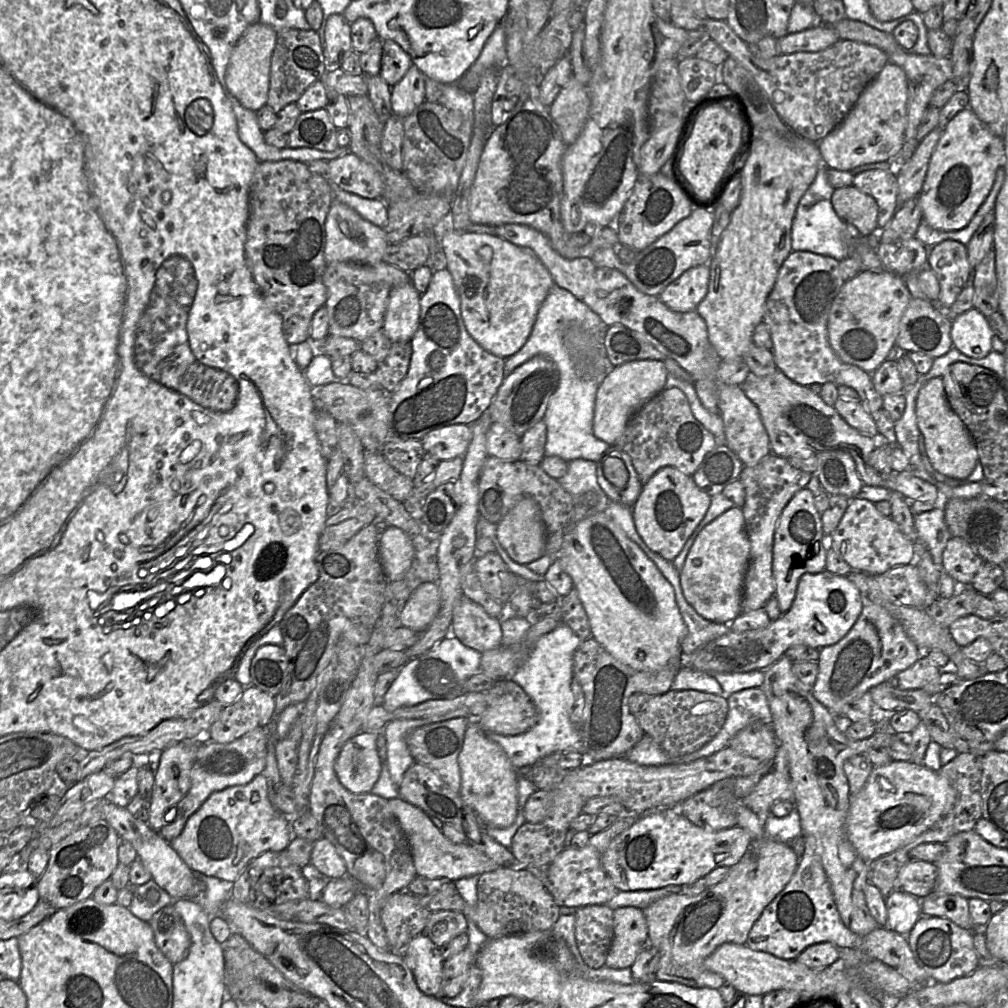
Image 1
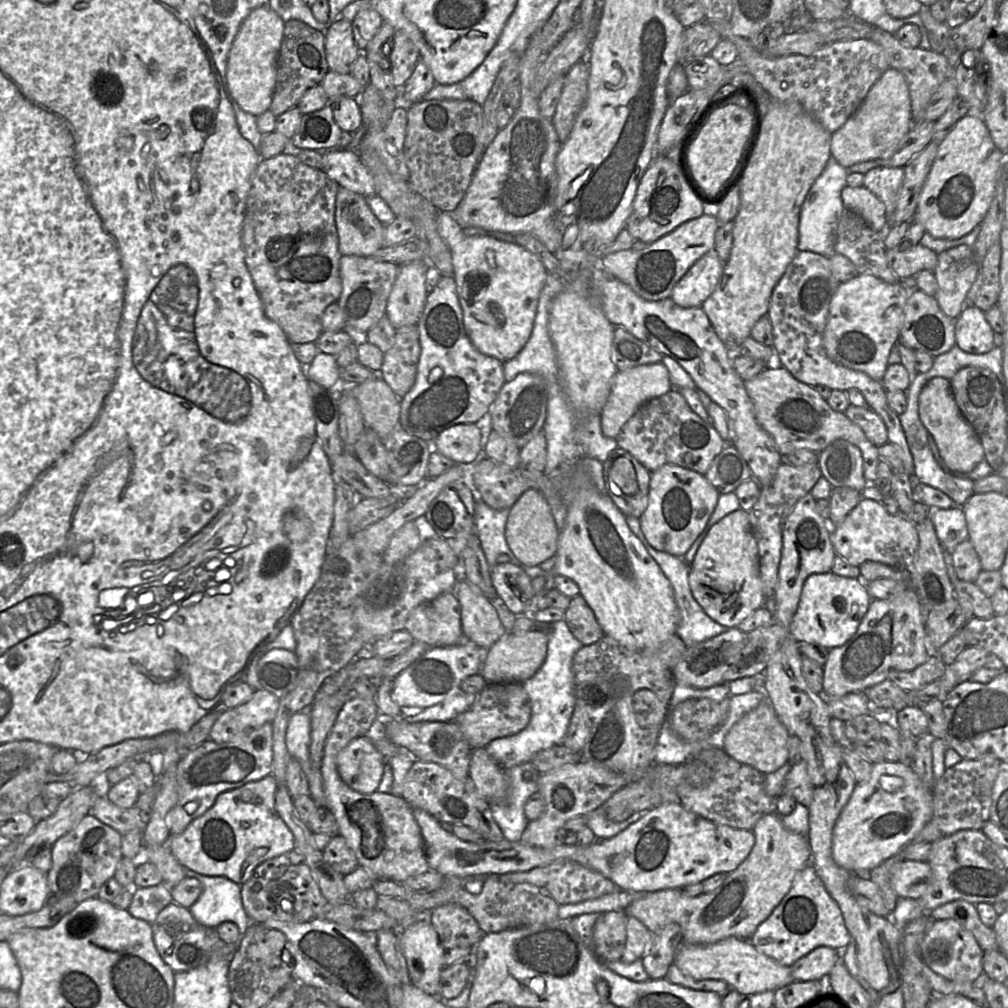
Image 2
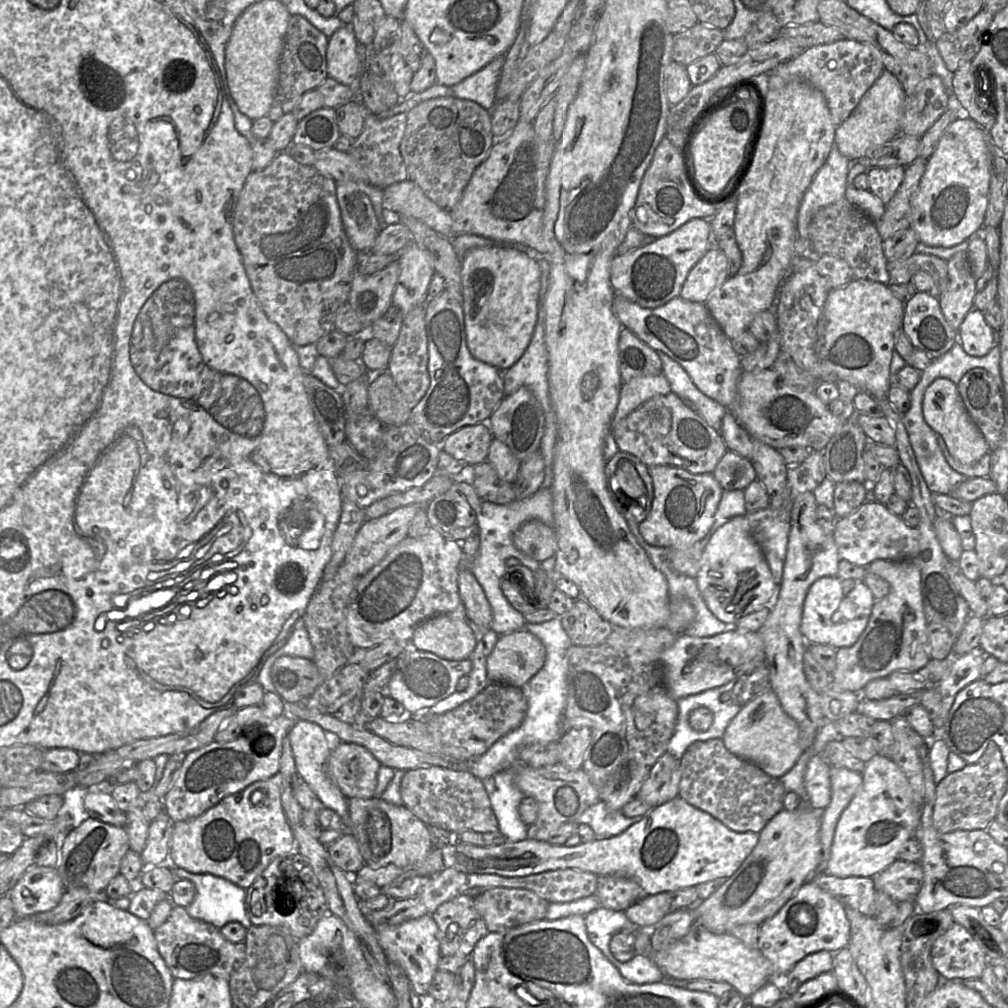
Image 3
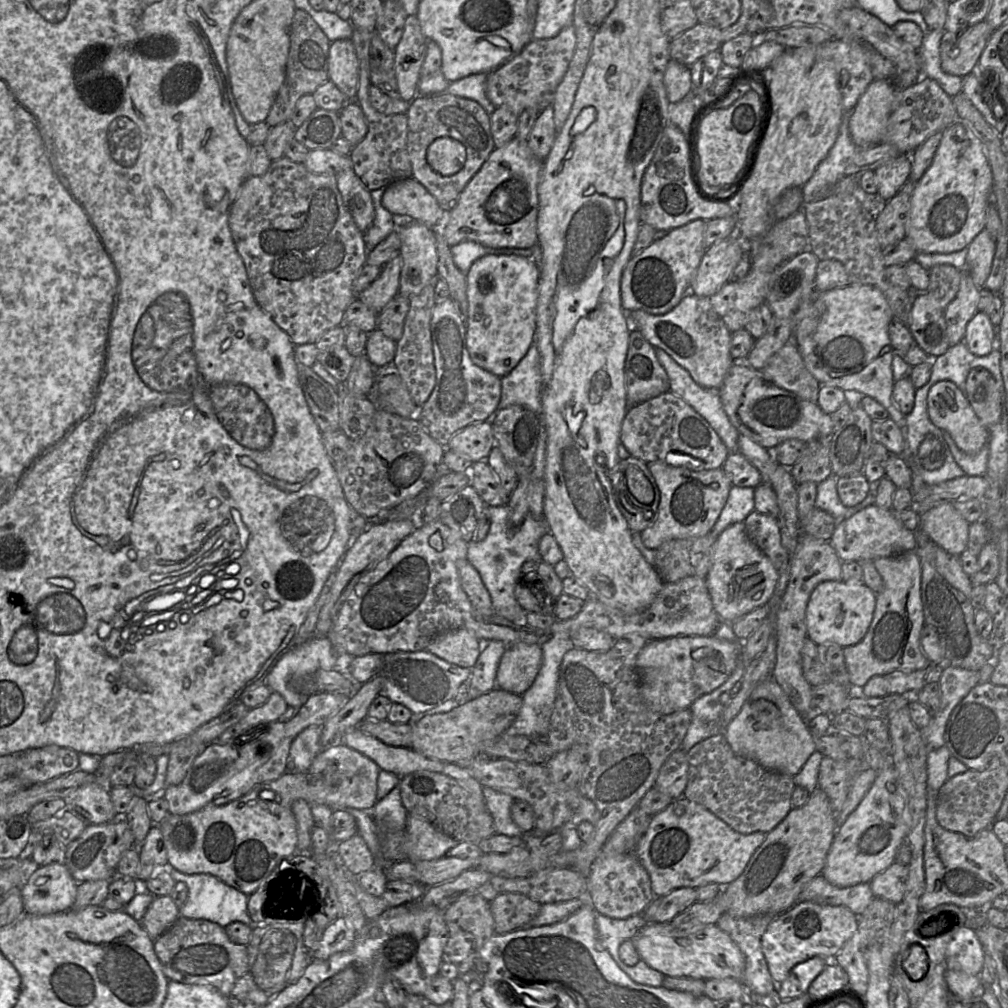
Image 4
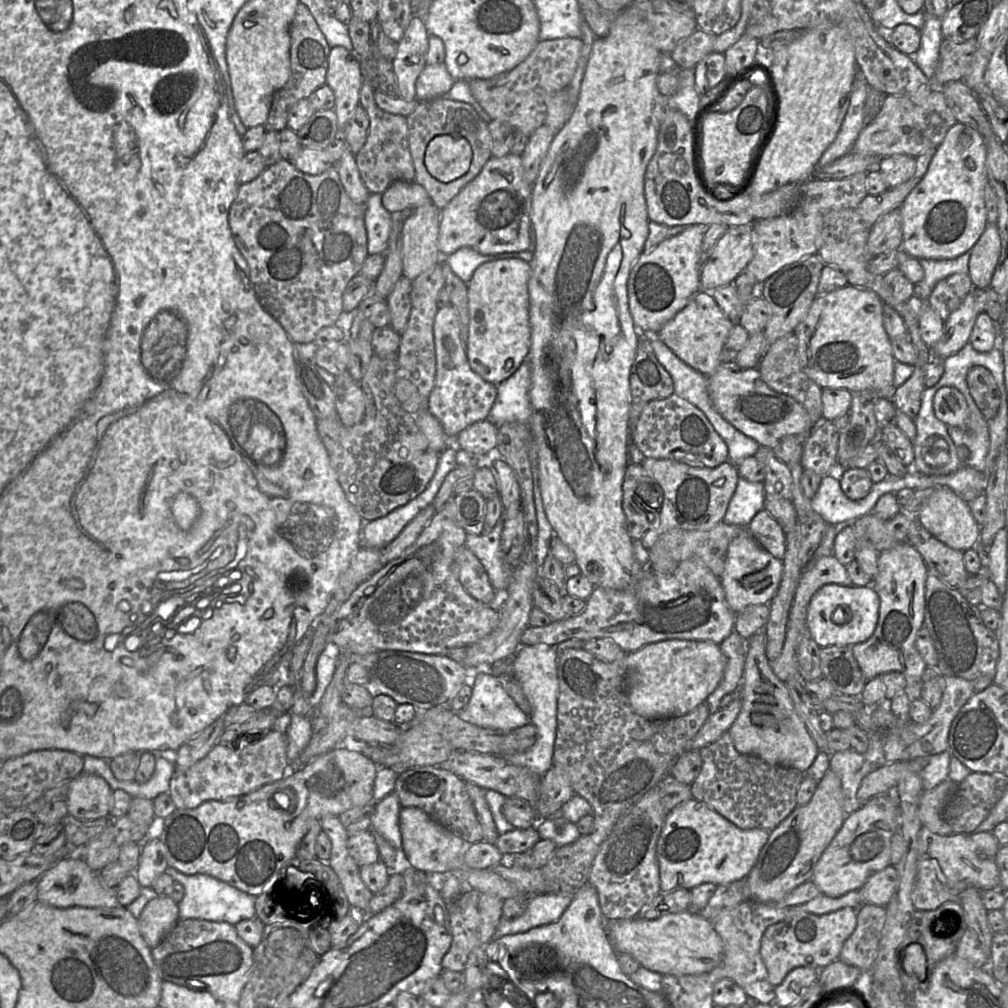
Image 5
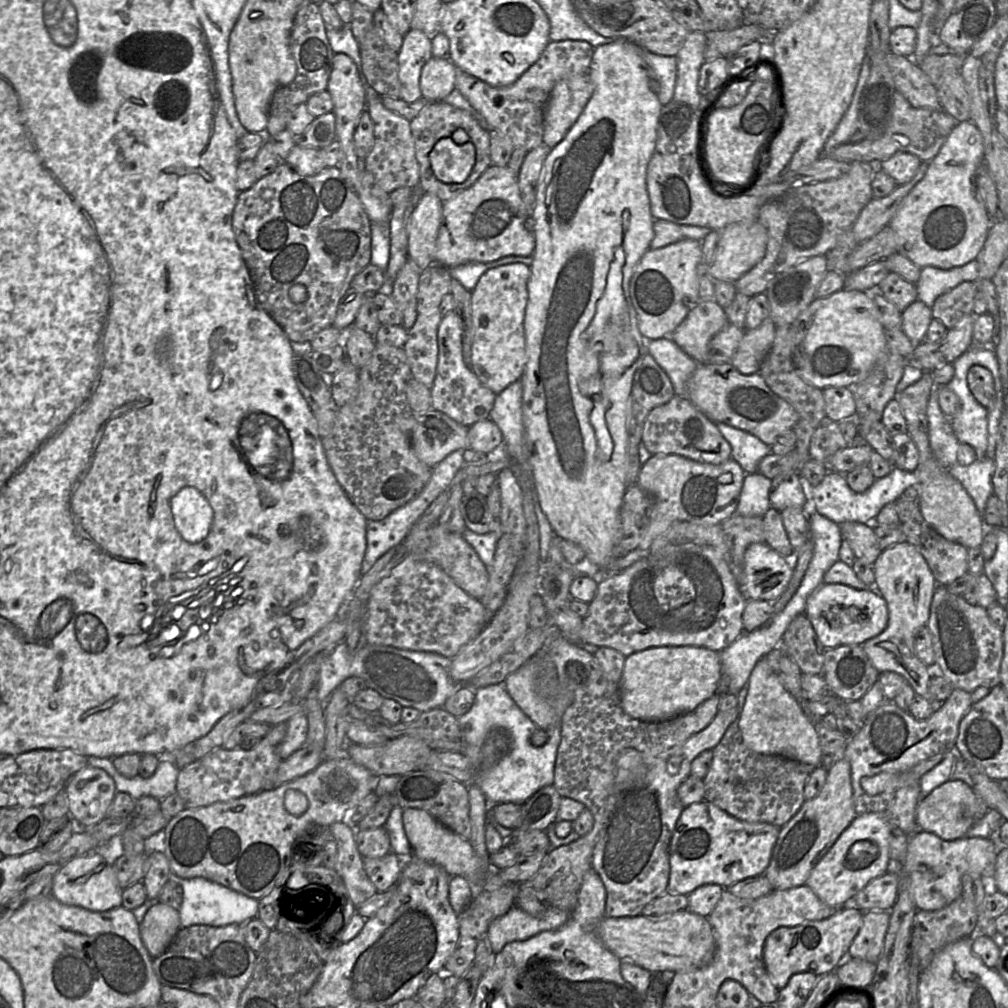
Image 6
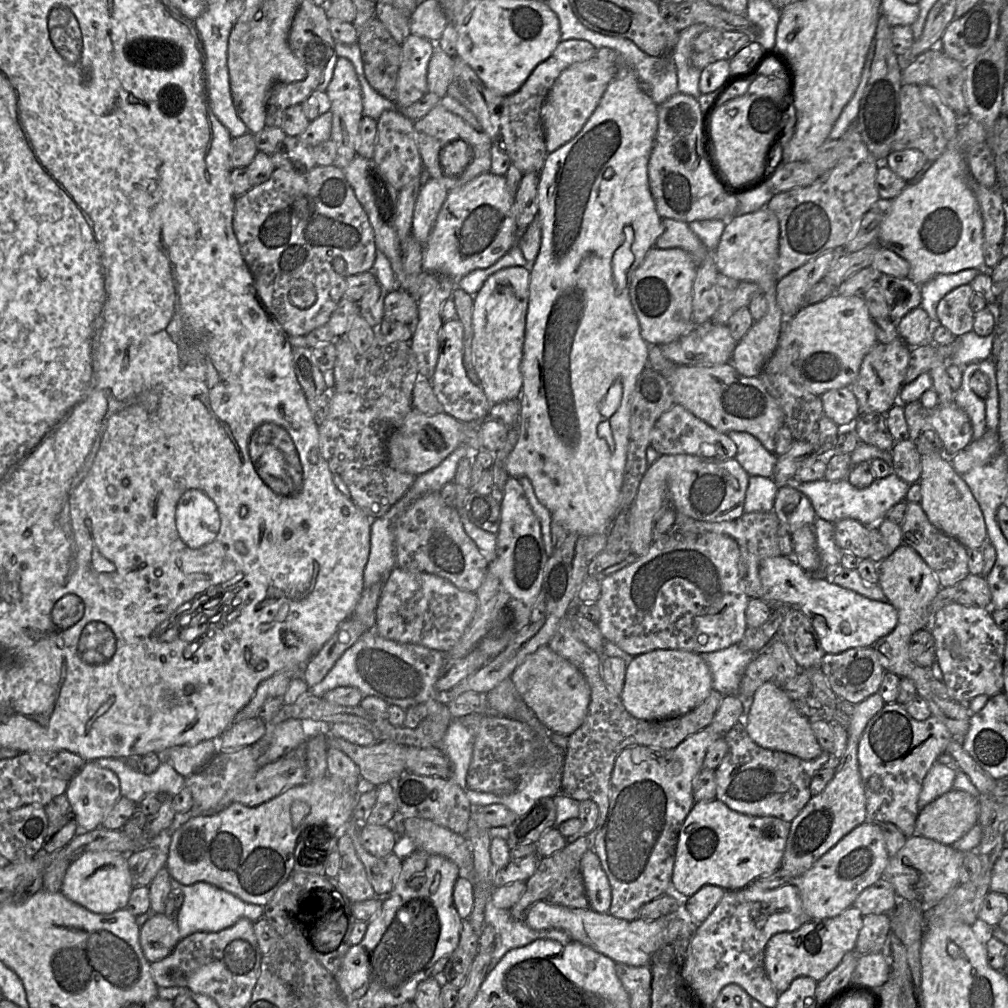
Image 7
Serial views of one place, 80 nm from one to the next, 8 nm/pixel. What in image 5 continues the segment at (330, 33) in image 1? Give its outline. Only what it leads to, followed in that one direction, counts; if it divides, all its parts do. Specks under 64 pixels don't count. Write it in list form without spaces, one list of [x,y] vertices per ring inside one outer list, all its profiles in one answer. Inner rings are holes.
[[[342,46],[332,47],[326,84],[335,96],[334,111],[337,116],[339,136],[343,139],[344,128],[355,108],[359,106],[362,83],[360,62],[354,51],[349,51]]]

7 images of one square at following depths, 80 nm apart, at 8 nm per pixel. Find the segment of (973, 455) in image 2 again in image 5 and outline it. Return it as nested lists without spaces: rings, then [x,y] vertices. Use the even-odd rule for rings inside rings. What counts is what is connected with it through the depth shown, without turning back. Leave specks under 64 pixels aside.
[[[941,387],[934,395],[935,416],[947,426],[962,427],[969,417],[969,409],[962,393],[954,387]]]

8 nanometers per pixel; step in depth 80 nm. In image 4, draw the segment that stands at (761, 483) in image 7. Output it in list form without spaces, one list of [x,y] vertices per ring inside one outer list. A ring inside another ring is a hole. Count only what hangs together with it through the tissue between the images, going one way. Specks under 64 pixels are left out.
[[[732,486],[727,501],[712,527],[710,534],[719,535],[724,529],[736,522],[744,522],[754,510],[754,488]]]

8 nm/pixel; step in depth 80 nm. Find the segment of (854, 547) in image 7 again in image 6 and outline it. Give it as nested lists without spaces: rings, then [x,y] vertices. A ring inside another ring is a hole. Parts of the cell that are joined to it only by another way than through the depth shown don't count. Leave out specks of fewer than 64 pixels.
[[[845,522],[840,525],[842,540],[845,540],[853,551],[855,558],[871,566],[880,555],[873,524]]]

